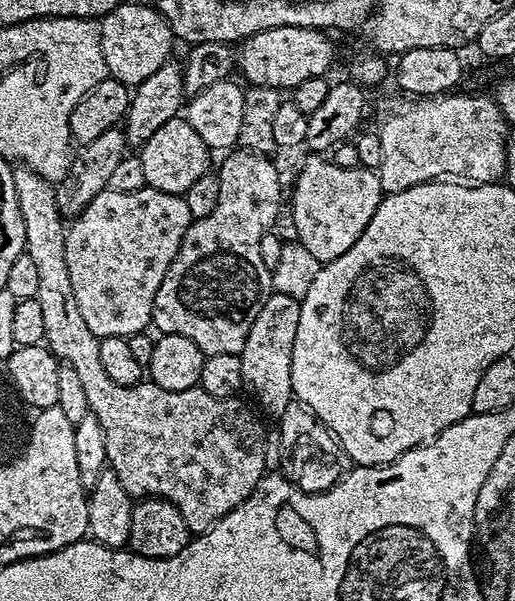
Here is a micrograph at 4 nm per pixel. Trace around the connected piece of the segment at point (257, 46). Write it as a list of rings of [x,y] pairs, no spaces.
[[[271,27],[271,31],[259,31],[246,41],[240,42],[235,53],[235,65],[246,77],[249,85],[266,85],[272,89],[291,91],[299,87],[307,79],[326,76],[333,65],[333,41],[328,32],[319,29],[304,29],[303,27]]]

